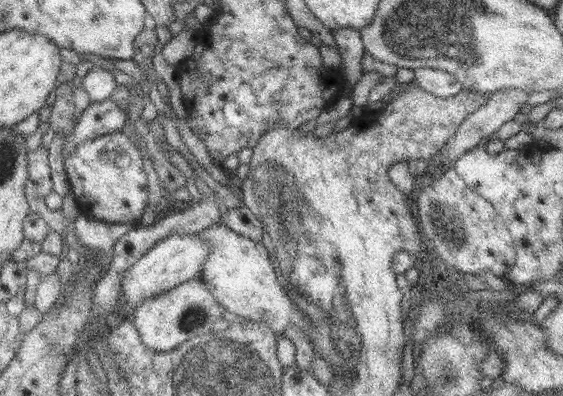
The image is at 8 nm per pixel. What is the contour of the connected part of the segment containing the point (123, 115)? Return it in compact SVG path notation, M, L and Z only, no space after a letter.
M110 99L104 102L91 102L78 117L78 123L70 127L70 137L63 143L64 158L73 153L78 143L98 138L103 134L122 131L122 126L130 122L128 112Z

